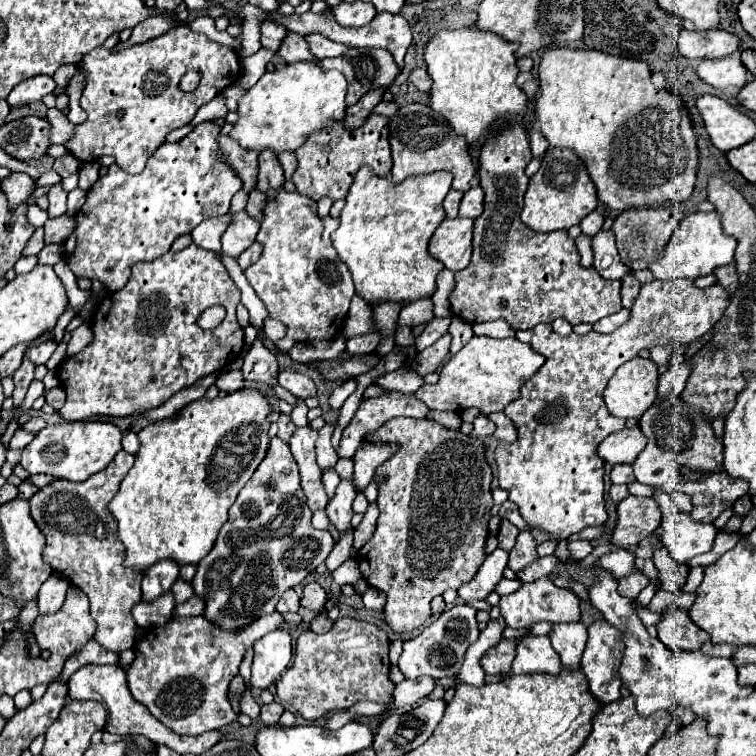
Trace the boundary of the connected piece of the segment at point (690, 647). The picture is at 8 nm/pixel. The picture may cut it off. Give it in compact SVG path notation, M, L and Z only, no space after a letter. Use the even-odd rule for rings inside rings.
M667 610L663 614L663 622L657 624L657 632L659 638L677 652L699 650L709 640L709 634L697 628L685 610Z

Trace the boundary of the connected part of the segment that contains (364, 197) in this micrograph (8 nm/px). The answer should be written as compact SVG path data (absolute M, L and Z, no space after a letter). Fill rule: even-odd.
M361 166L341 210L341 226L333 232L333 246L349 266L355 290L369 304L389 300L413 302L435 292L435 276L443 264L427 252L429 238L445 220L443 198L451 188L449 172L429 172L409 176L401 184L377 176L369 166Z

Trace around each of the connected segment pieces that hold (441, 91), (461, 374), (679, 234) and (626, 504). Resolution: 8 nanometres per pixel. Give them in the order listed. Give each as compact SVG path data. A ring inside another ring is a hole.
M465 26L465 28L455 28L455 30L439 30L433 38L429 38L425 46L425 64L427 72L433 80L431 86L431 108L445 116L449 124L455 128L457 134L465 136L469 144L481 144L487 136L487 130L491 122L497 120L515 120L517 116L523 114L527 106L527 96L525 92L515 84L515 78L519 74L517 70L517 58L515 58L515 48L517 44L509 44L501 40L501 36L493 32L483 32L477 26Z
M473 336L455 356L451 356L439 374L437 384L423 384L415 396L425 402L431 410L461 412L463 408L477 408L481 414L489 416L501 412L505 404L517 400L521 386L541 368L545 358L529 344L519 342L517 338L489 338Z
M695 212L681 220L671 240L665 246L665 252L649 264L649 270L657 280L677 280L687 278L695 280L699 276L711 274L719 266L727 266L733 262L733 252L737 248L737 240L727 236L721 226L721 218L717 212Z
M627 496L617 506L617 526L611 534L611 544L633 550L641 540L649 538L661 524L661 512L653 498Z

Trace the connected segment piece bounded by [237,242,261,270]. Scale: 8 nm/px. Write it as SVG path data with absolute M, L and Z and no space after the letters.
M251 244L239 258L237 258L237 264L245 270L249 264L253 264L253 262L257 262L259 260L259 256L261 256L261 244Z

